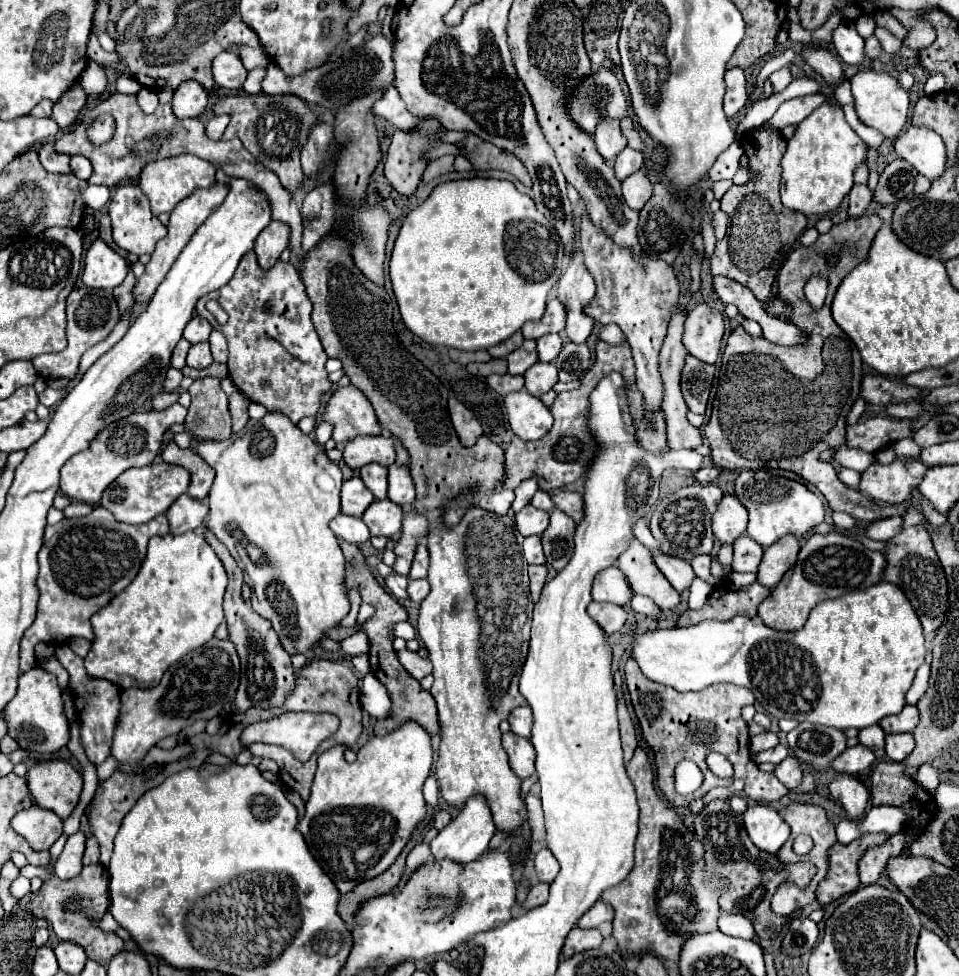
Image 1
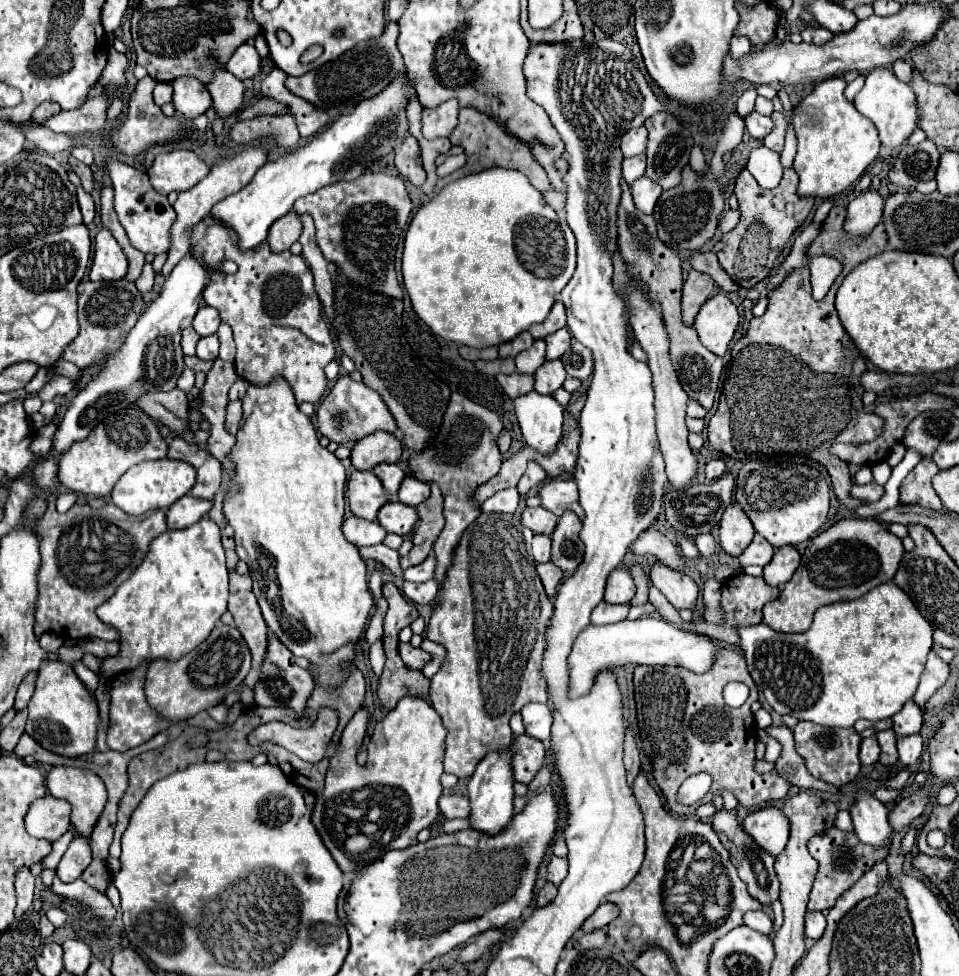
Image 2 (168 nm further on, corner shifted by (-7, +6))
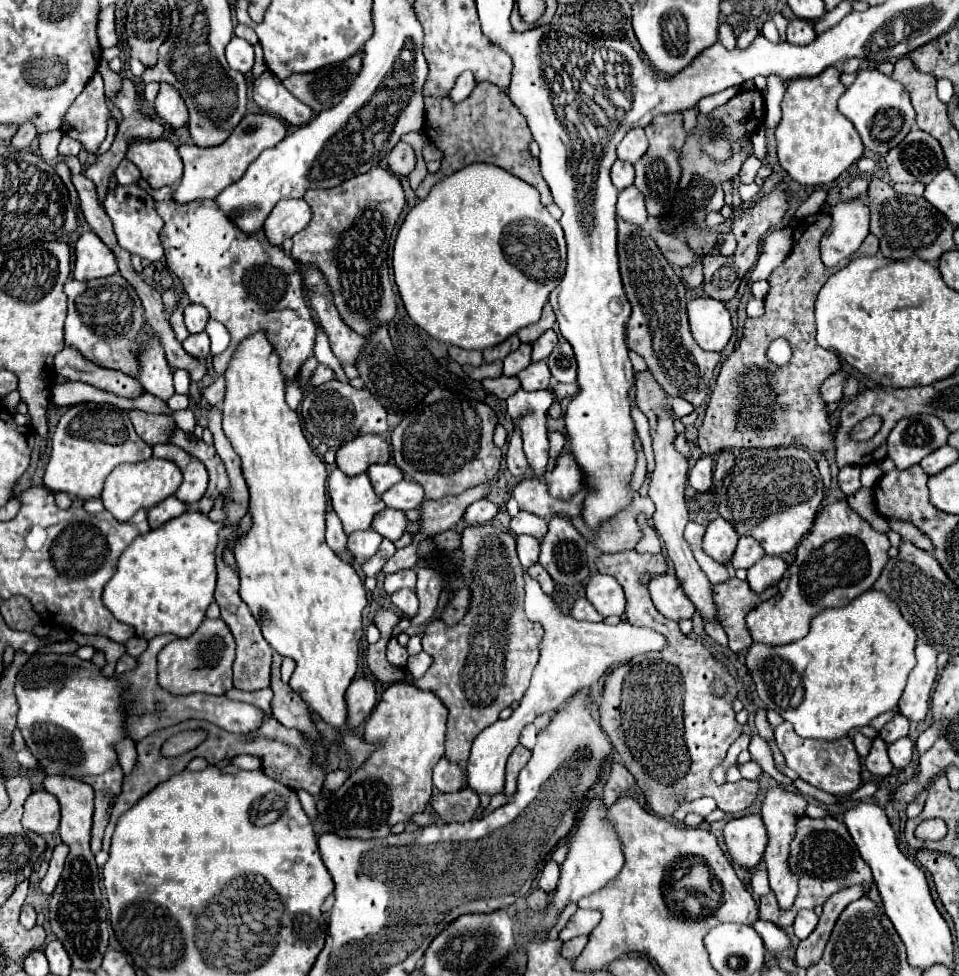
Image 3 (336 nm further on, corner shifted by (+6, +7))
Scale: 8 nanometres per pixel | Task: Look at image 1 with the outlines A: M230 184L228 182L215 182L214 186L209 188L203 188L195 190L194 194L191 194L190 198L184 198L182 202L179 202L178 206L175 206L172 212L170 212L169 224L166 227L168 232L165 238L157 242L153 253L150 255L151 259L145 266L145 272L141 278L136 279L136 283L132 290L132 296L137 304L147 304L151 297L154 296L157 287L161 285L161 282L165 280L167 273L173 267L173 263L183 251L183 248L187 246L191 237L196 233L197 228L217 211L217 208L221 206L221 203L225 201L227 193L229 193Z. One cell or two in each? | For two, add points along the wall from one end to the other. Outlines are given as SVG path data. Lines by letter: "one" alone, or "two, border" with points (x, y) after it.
A: one

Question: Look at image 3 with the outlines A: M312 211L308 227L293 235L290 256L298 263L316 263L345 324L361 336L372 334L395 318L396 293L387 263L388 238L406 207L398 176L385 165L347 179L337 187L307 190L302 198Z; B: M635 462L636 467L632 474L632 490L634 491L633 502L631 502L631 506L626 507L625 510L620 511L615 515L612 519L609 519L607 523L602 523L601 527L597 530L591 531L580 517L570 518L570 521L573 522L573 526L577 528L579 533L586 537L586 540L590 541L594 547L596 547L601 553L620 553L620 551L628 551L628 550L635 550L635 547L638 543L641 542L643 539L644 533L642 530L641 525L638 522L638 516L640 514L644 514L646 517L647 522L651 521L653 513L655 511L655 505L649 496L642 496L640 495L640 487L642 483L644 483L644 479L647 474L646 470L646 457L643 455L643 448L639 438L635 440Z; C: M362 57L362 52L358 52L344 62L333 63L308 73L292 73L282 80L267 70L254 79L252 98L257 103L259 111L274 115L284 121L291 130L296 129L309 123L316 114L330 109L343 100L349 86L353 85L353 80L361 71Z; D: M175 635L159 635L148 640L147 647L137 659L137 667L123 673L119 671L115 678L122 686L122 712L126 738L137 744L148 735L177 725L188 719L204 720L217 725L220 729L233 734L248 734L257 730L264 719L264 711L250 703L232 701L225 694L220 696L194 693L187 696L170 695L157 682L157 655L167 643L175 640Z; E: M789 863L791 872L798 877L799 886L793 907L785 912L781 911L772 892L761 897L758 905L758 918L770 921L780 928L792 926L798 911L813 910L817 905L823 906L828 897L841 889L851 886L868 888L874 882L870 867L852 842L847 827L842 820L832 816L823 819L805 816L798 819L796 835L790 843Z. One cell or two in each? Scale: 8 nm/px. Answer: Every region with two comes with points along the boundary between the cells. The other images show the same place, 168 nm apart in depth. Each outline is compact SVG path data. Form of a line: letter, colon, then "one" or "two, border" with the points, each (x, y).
A: one
B: one
C: two, border (281, 80), (280, 82), (315, 114)
D: one
E: one

